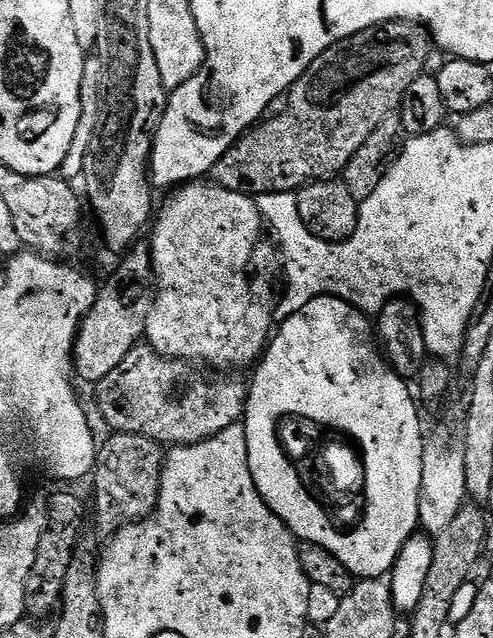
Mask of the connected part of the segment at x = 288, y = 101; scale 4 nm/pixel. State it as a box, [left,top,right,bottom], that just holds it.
[210,20,433,197]

